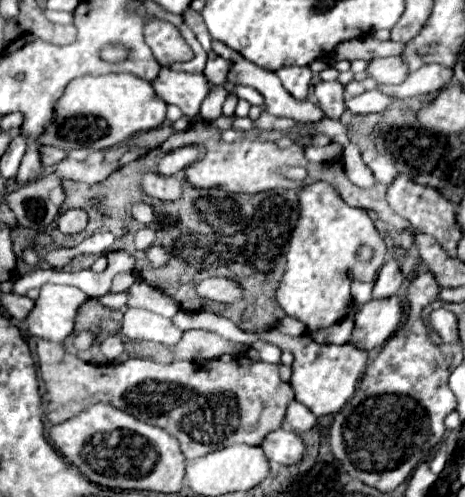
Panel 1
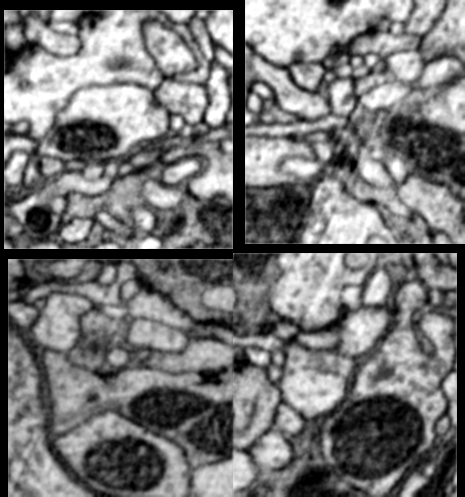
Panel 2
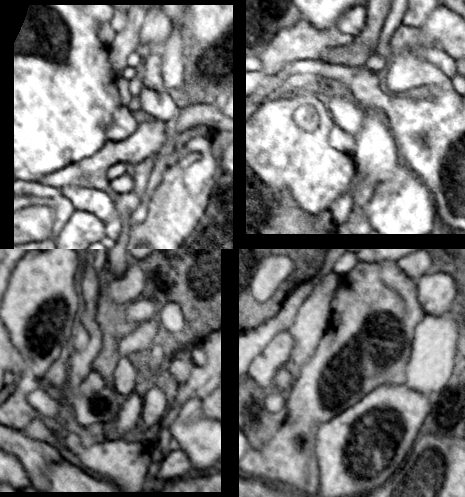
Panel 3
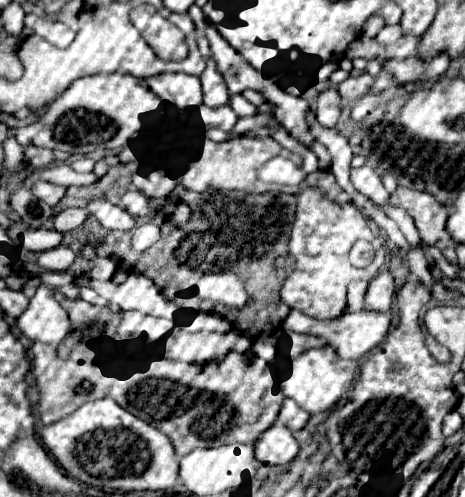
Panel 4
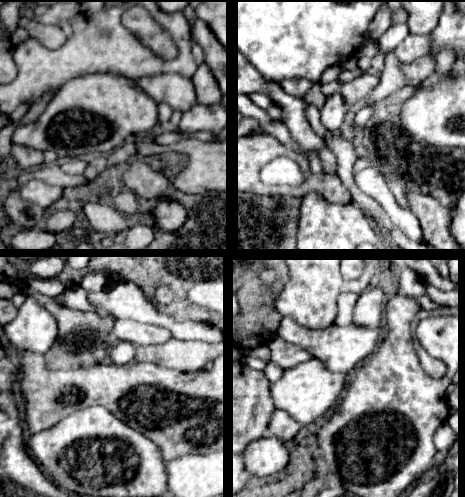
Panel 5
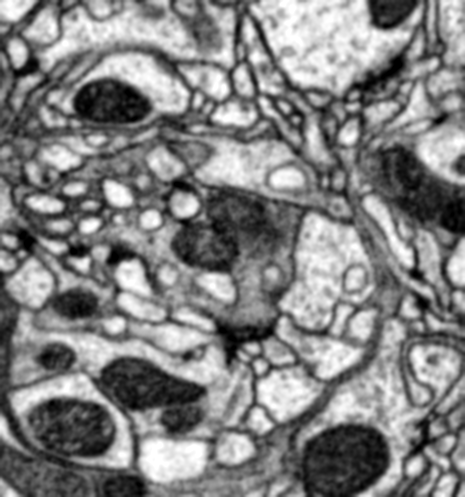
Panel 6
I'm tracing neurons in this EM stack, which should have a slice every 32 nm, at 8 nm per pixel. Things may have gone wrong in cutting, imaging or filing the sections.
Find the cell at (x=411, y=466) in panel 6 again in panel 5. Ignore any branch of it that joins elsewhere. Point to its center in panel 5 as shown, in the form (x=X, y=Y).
(x=445, y=437)

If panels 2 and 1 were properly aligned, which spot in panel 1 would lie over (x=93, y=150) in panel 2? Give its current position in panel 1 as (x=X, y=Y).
(x=89, y=140)

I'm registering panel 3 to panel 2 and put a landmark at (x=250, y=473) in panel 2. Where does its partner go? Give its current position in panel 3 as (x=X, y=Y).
(x=448, y=320)

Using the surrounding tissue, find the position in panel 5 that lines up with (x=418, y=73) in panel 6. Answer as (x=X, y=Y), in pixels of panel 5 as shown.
(x=388, y=44)

